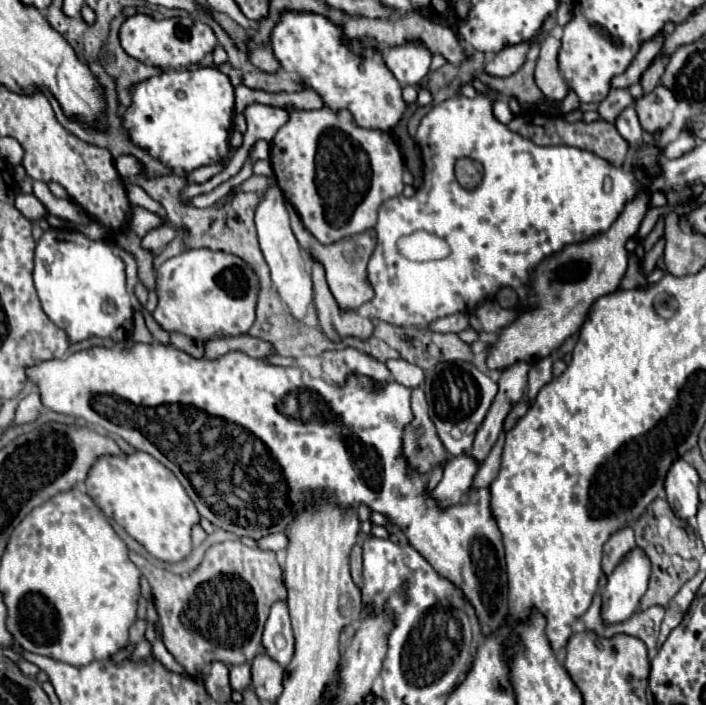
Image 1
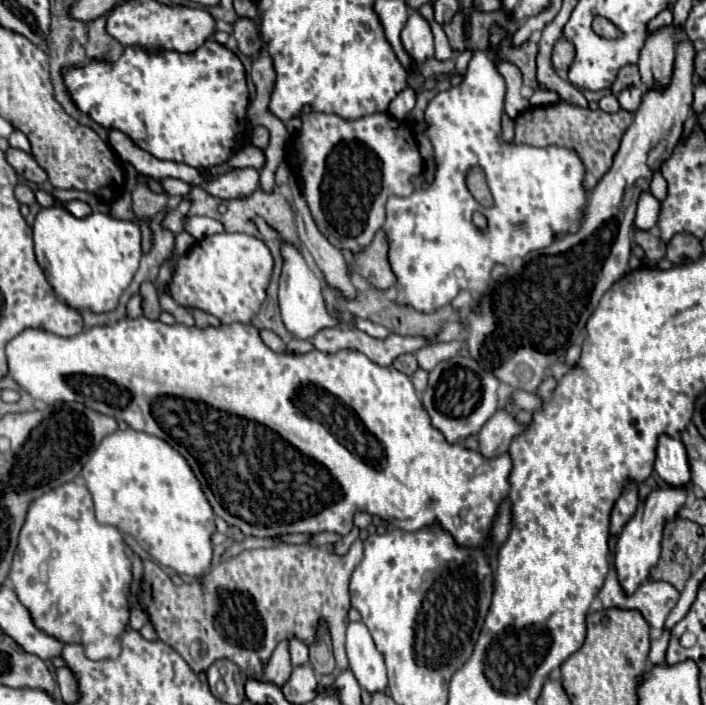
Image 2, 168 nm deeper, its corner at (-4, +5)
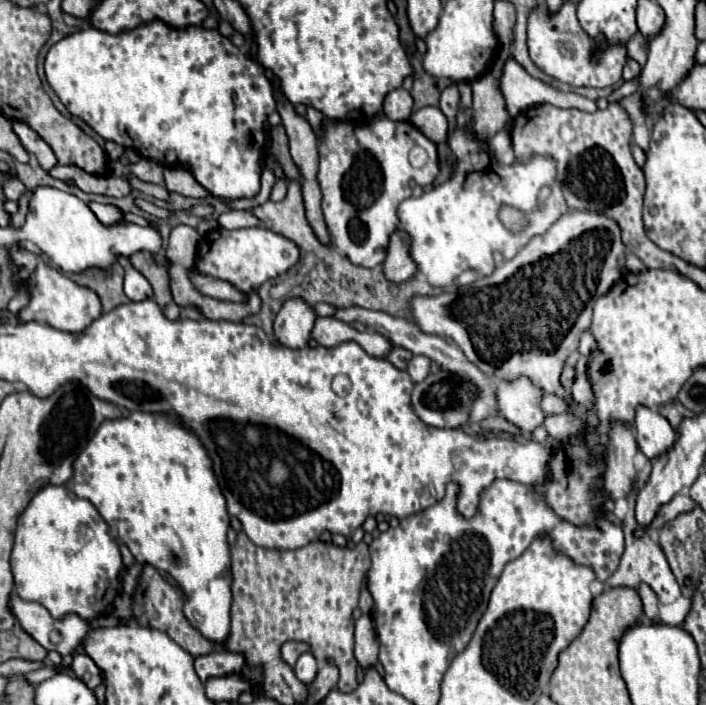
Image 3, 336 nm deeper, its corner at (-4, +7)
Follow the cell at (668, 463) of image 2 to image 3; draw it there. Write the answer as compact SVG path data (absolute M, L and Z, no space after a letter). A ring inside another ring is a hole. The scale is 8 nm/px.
M646 406L636 408L634 428L636 428L638 448L648 458L656 458L662 452L670 450L676 440L676 434L674 434L674 428L670 426L670 422L658 410L652 410Z

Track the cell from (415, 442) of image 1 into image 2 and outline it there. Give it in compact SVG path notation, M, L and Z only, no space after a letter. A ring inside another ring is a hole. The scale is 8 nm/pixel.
M418 368L418 370L414 372L414 376L412 376L412 384L414 384L416 392L422 394L422 390L426 390L426 386L428 386L428 372L422 370L422 368Z

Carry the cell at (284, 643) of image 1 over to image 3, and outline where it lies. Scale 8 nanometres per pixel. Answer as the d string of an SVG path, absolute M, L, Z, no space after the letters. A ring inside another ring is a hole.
M304 652L296 666L294 666L294 674L296 678L302 682L302 684L310 684L314 678L316 678L316 672L318 672L318 666L316 666L316 658L310 654L310 652Z

